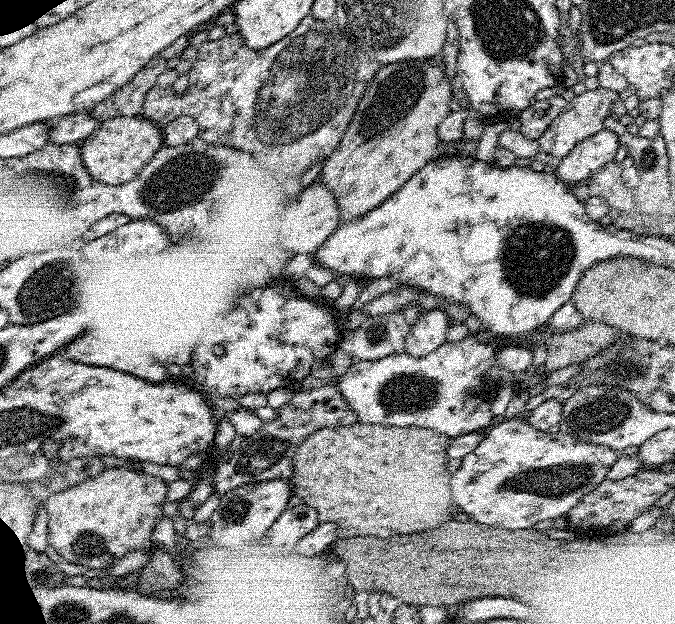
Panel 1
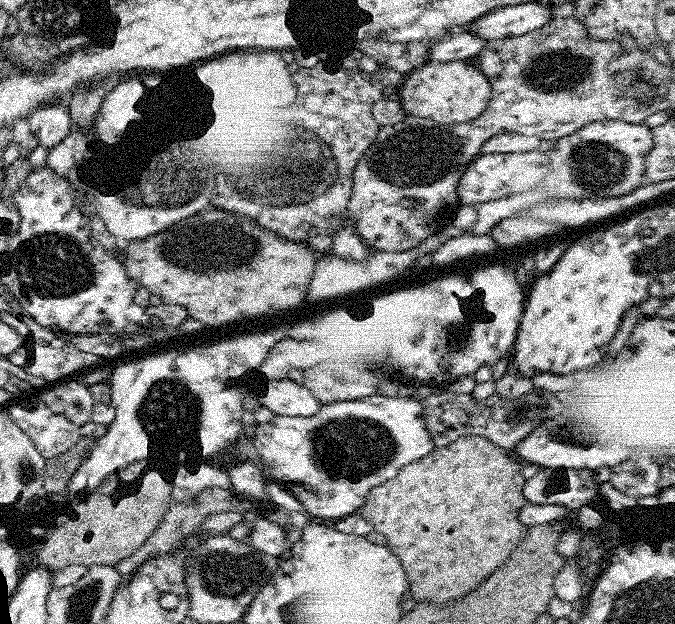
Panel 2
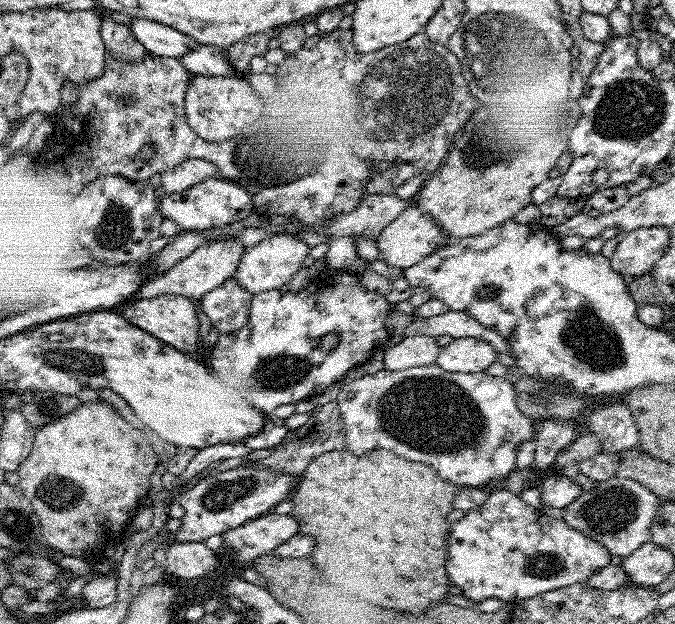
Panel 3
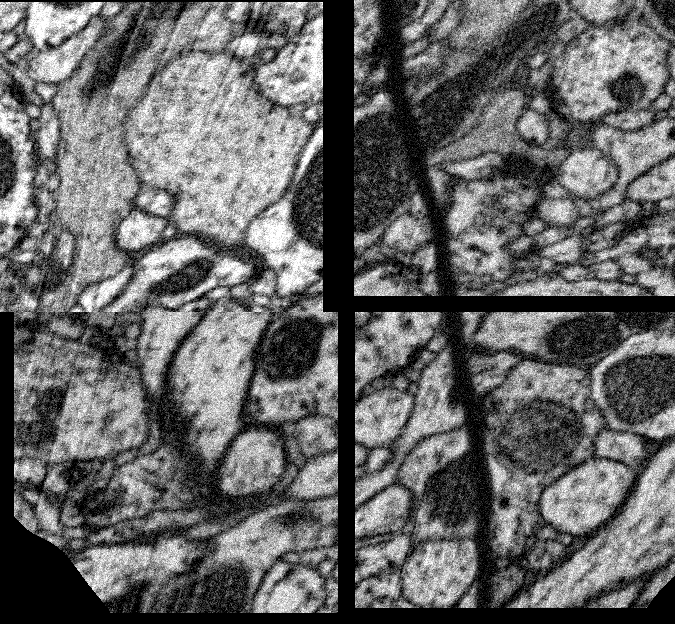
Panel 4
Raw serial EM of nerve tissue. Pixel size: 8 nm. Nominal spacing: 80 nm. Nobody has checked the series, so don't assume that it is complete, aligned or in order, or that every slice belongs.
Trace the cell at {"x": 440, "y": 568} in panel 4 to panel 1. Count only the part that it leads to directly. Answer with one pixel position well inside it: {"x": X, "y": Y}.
{"x": 119, "y": 148}

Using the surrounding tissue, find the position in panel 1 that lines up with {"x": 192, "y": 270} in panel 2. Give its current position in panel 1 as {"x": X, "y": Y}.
{"x": 417, "y": 103}

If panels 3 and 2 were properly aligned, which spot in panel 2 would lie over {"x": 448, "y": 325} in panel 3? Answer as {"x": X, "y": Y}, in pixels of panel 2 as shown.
{"x": 291, "y": 358}

